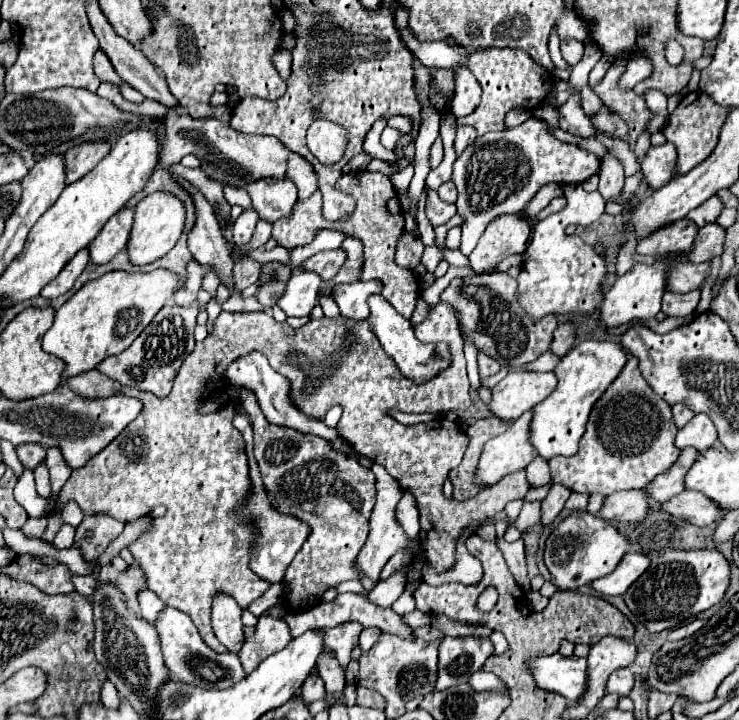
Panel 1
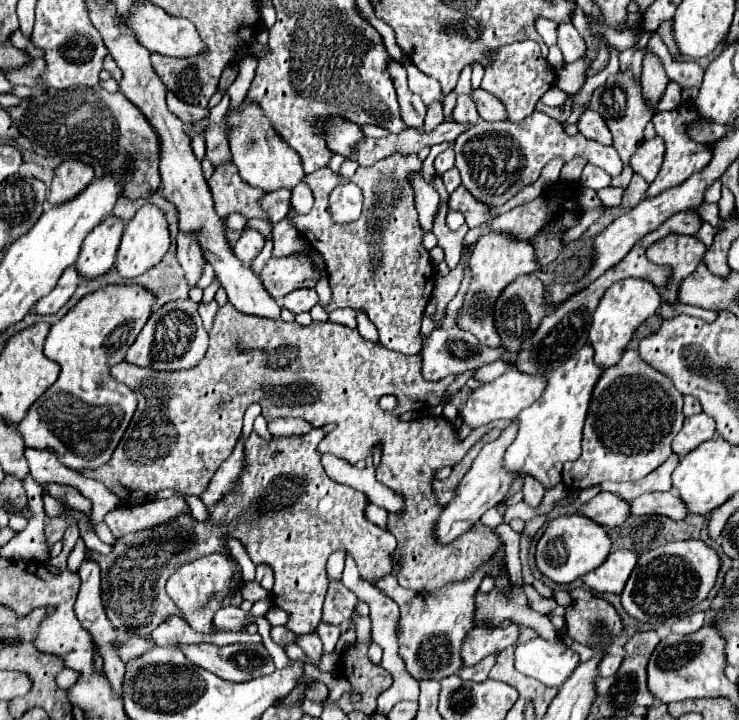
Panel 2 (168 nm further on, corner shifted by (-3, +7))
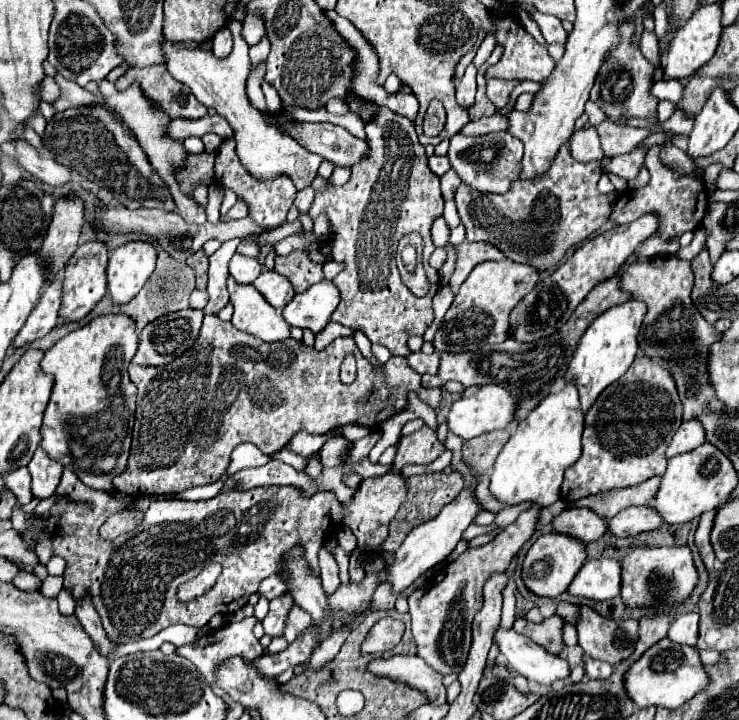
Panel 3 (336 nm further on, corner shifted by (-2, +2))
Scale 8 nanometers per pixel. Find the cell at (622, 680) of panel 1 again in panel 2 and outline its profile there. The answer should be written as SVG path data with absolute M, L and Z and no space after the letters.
M606 653L606 655L602 657L602 661L600 661L600 675L602 675L602 677L612 677L612 675L616 675L616 671L618 671L620 665L622 665L622 659L624 659L624 655Z

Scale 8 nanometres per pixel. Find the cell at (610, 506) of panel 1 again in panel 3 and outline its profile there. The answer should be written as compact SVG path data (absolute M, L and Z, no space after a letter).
M567 508L553 518L551 526L553 532L567 534L585 544L599 540L607 532L607 522L603 522L603 518L595 518L587 508Z

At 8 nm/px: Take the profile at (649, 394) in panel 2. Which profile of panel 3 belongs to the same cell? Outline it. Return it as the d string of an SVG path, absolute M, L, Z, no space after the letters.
M645 356L635 358L631 368L603 390L595 406L587 412L583 454L565 470L561 498L571 504L589 494L627 488L653 476L663 476L667 468L665 448L681 426L681 410L675 382L671 374L667 374L667 368Z

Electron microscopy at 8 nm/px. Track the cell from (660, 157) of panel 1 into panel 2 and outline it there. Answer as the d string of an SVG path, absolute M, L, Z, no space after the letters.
M654 137L650 141L644 141L640 149L636 149L636 153L630 159L630 165L648 183L652 183L656 179L656 173L660 171L662 161L664 161L664 139Z

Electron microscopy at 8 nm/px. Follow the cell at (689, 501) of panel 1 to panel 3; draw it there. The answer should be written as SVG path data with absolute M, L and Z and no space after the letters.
M629 506L607 522L607 530L617 538L637 536L661 526L663 522L659 522L659 514L655 514L649 506Z

